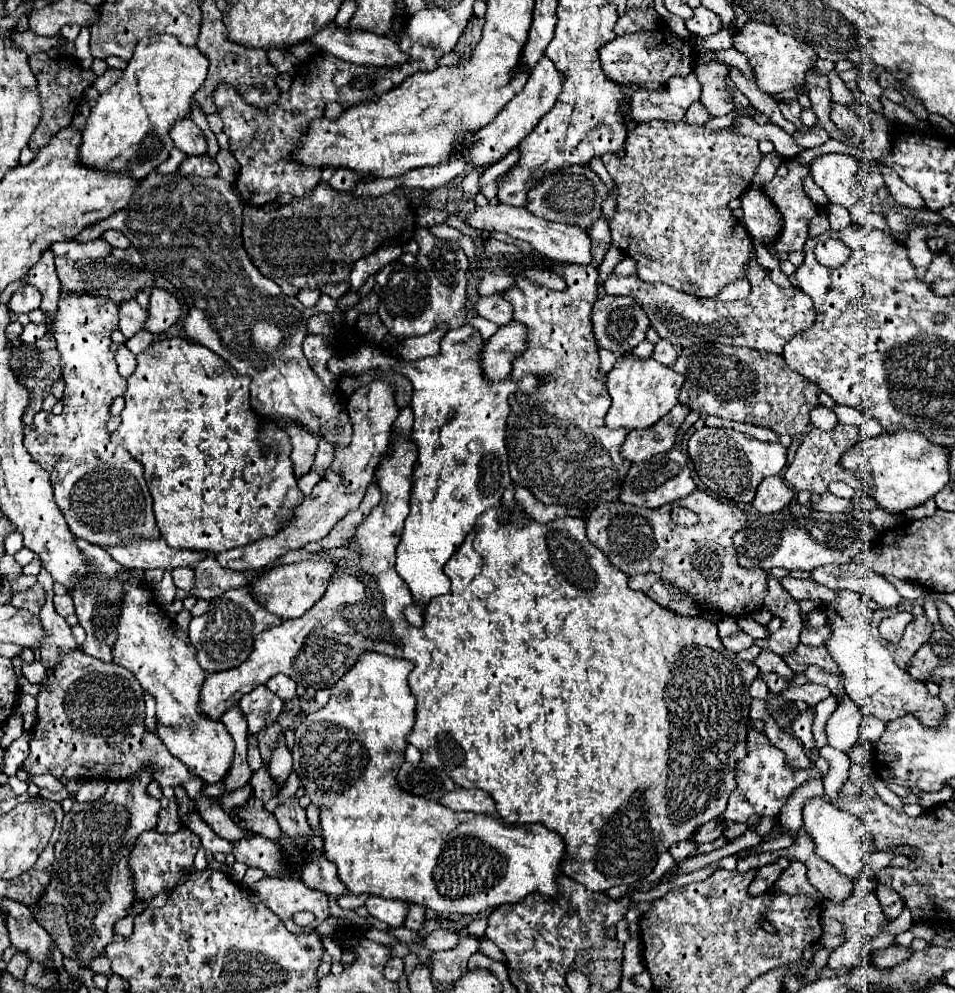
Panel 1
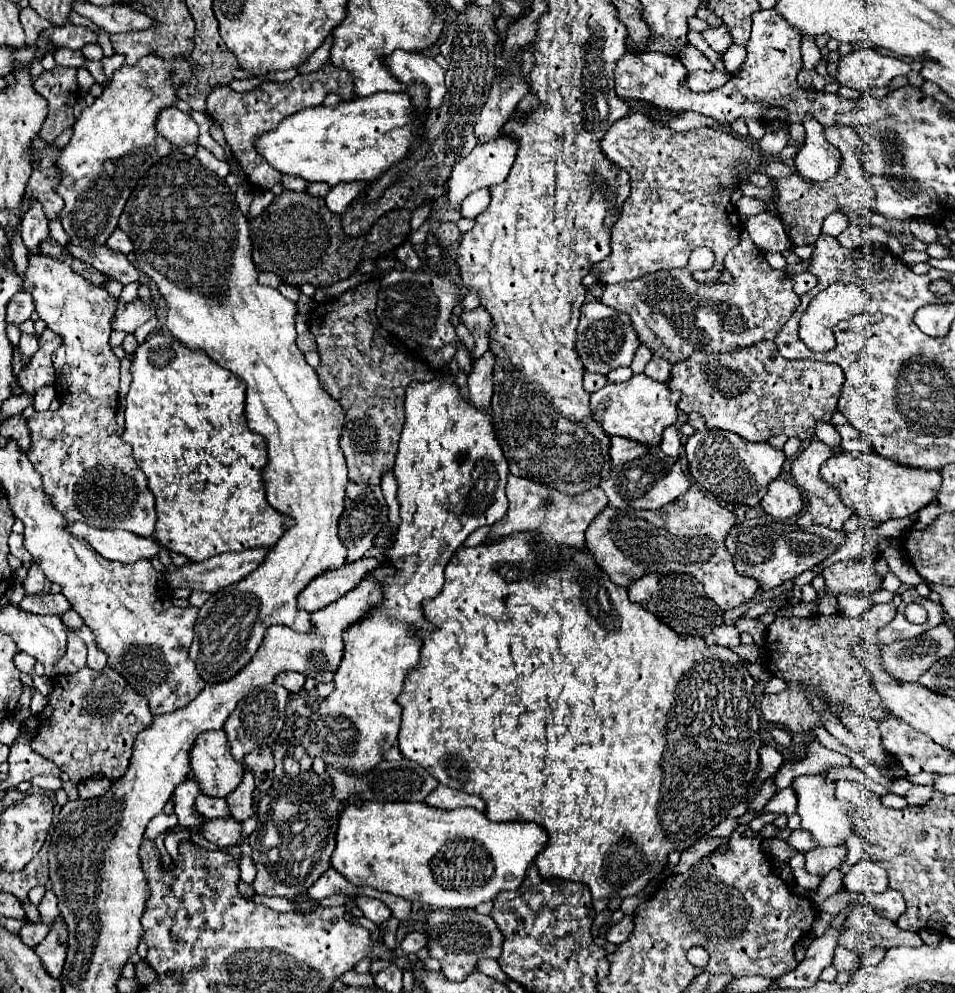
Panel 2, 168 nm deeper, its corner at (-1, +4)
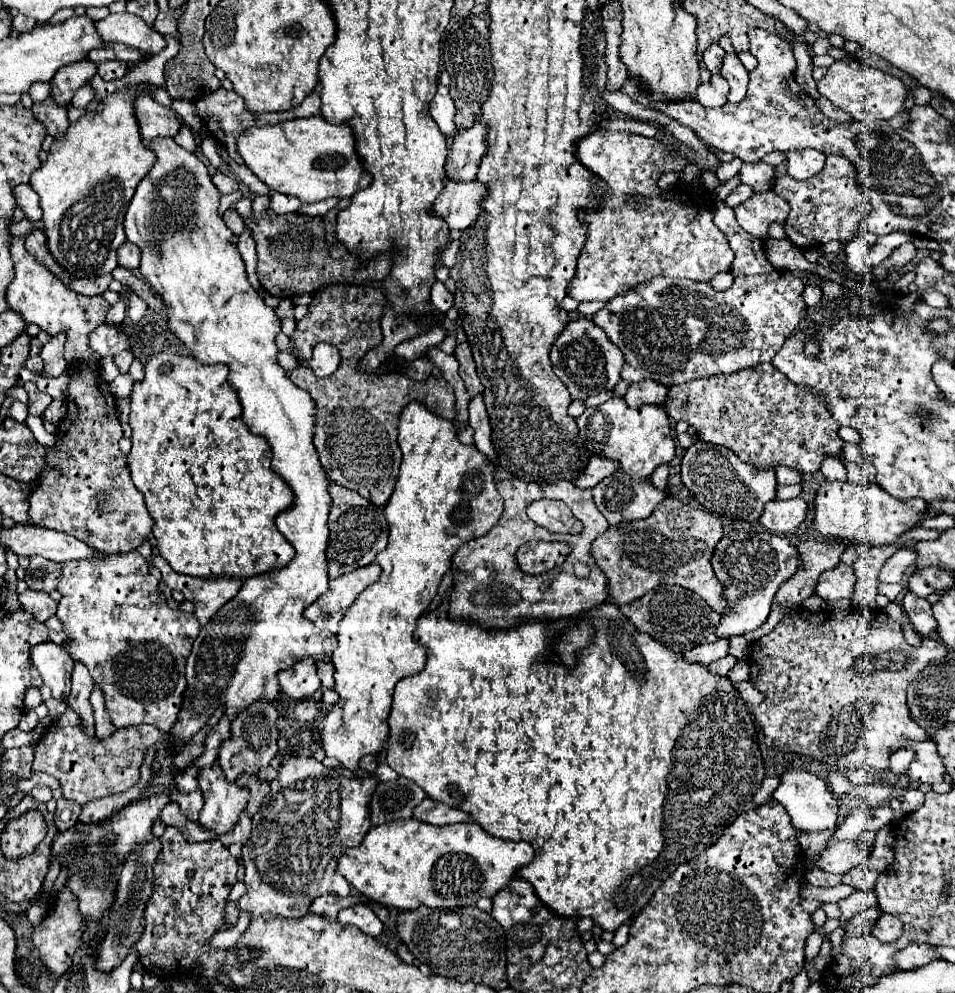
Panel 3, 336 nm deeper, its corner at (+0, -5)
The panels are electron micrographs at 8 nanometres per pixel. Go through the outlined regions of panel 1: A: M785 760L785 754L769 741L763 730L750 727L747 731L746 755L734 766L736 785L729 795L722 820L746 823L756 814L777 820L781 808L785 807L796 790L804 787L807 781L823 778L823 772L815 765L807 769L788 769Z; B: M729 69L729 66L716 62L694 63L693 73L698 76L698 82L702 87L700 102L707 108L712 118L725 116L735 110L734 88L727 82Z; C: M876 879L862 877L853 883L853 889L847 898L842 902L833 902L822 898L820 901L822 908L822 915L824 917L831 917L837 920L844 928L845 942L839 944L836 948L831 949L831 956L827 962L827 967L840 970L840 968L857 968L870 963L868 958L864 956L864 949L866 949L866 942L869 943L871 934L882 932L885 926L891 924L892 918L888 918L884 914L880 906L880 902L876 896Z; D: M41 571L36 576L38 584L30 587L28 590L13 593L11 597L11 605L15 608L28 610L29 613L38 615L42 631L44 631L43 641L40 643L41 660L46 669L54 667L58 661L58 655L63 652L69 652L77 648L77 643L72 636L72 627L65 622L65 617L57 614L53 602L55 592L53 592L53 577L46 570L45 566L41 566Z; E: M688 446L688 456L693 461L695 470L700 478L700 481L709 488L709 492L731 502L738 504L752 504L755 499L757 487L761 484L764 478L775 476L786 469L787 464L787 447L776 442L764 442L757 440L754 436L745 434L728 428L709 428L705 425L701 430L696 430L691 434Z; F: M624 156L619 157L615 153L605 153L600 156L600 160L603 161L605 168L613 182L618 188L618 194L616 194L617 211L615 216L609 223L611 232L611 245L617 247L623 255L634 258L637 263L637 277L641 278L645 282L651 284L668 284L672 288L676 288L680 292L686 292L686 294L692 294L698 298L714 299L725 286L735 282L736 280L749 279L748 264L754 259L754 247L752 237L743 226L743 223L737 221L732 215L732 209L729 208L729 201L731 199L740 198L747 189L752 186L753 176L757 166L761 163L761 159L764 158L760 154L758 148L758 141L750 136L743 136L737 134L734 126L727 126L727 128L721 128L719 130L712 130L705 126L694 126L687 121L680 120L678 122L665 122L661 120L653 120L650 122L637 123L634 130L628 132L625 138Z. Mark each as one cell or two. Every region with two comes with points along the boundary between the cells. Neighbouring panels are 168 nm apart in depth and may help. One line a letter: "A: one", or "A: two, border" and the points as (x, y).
A: one
B: one
C: one
D: two, border (39, 583), (44, 591), (45, 598), (38, 614)
E: one
F: one

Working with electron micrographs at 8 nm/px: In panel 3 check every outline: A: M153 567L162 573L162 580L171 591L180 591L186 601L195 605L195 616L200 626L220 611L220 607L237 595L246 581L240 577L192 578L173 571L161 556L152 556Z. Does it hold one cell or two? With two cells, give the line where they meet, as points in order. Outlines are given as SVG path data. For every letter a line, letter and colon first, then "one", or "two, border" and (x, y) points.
A: one

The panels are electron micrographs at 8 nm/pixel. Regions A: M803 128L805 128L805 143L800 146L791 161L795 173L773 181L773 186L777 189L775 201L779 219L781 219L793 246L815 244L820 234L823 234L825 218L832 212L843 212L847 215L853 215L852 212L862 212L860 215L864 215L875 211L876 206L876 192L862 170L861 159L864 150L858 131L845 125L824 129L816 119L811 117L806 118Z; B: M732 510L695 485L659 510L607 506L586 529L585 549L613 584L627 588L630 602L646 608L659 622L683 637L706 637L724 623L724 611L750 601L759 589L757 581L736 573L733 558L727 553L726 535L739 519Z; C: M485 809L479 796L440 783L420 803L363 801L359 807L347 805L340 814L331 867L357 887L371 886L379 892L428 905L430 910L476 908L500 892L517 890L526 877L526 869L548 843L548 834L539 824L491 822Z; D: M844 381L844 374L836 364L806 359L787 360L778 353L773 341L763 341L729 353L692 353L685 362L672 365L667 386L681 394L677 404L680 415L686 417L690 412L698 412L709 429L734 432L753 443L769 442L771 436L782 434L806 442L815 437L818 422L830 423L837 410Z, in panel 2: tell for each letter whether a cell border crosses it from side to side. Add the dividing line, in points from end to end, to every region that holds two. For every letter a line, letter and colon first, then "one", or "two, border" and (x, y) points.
A: two, border (824, 129), (823, 136), (840, 155), (836, 173), (820, 181), (805, 179), (795, 173)
B: two, border (627, 588), (645, 573), (685, 572), (691, 574), (701, 584), (705, 593), (724, 610)
C: two, border (423, 802), (442, 809), (464, 806), (474, 807), (484, 813)
D: one

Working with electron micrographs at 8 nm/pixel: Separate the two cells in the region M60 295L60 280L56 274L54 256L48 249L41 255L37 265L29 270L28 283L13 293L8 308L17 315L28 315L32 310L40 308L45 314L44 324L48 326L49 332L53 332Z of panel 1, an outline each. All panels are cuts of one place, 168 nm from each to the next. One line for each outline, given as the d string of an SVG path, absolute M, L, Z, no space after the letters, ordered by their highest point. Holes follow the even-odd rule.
M50 249L46 250L37 265L32 266L32 269L29 270L28 284L35 286L42 294L40 309L45 314L44 324L48 326L49 332L53 332L61 291L54 256Z
M25 283L24 286L13 293L10 302L8 302L9 310L19 315L21 313L29 314L32 310L40 308L42 294L32 284Z

